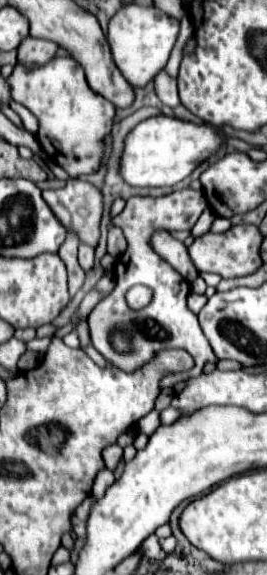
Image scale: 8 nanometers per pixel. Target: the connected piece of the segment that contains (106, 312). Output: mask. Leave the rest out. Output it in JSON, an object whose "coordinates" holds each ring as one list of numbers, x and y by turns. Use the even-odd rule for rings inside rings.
{"coordinates":[[183,189,175,191,165,197,131,197,125,205,125,209,113,219,113,225,121,227,127,239,127,251,121,255,115,265,115,289,111,291,109,297,105,297,101,303,95,305,95,309,89,315,89,335,93,347,115,367,123,371,135,371,137,367,145,365,157,351,161,349,171,349,171,347,181,347,189,351,195,359,195,367,191,371,183,373,171,373,161,379,161,387,175,387,177,383,197,377,203,371,203,365,207,361,215,361,215,355,211,351,211,345,207,337,201,331,201,325,197,321,197,315,189,311,187,307,187,295,191,291,190,283,181,277,179,271,175,271,163,257,159,257,153,247,149,245,149,237,157,229,165,231,190,230,197,223,199,215,207,207,207,199,203,191,195,189],[181,225,181,227,179,227],[133,285,149,285,153,291,153,299,147,307,133,311,127,301,125,293],[115,331,123,331,129,335,129,341,133,345,131,351,121,353,115,351,111,345,111,335]]}

